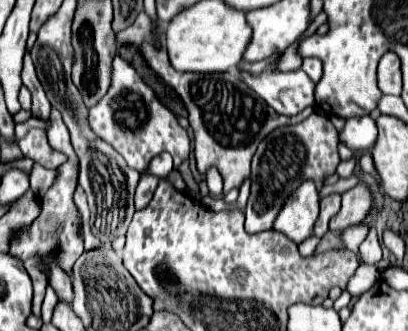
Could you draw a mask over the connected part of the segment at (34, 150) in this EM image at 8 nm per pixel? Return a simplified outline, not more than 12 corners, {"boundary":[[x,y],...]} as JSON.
{"boundary":[[41,128],[27,132],[19,144],[27,158],[43,168],[57,168],[67,160],[49,146]]}

